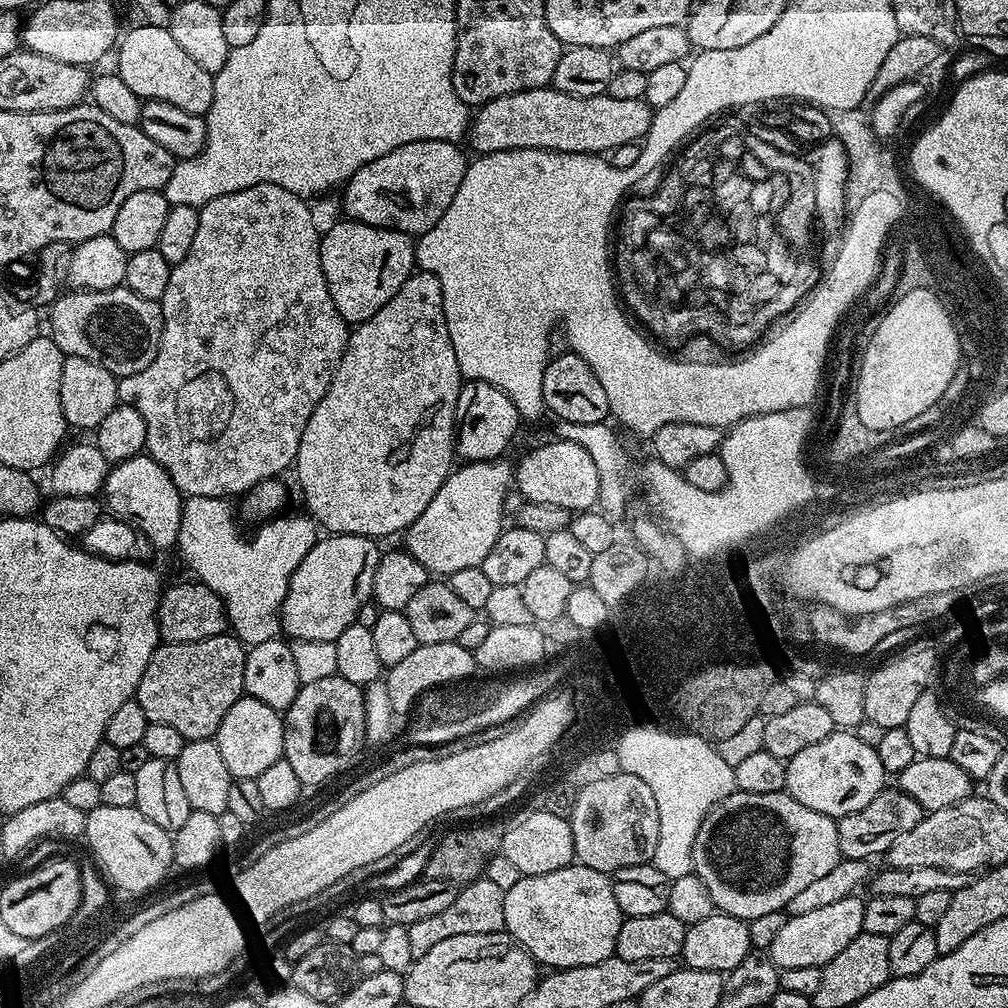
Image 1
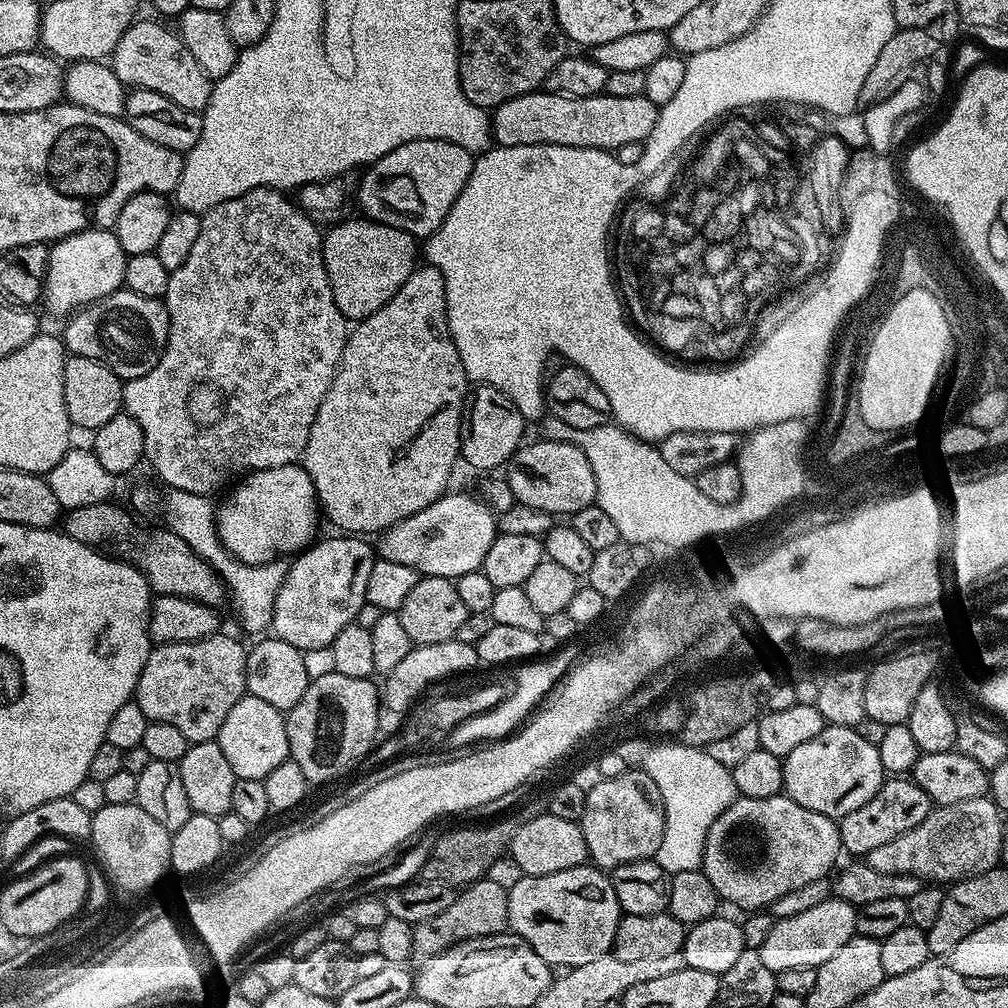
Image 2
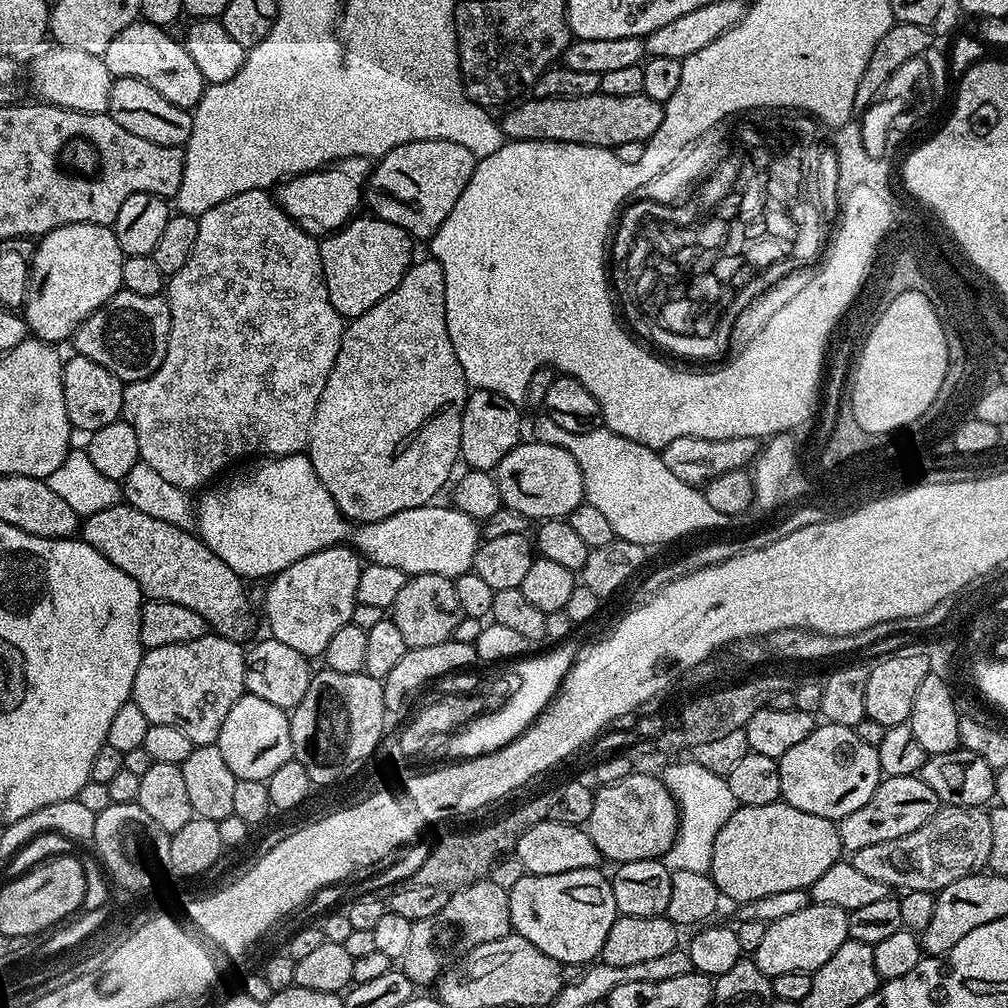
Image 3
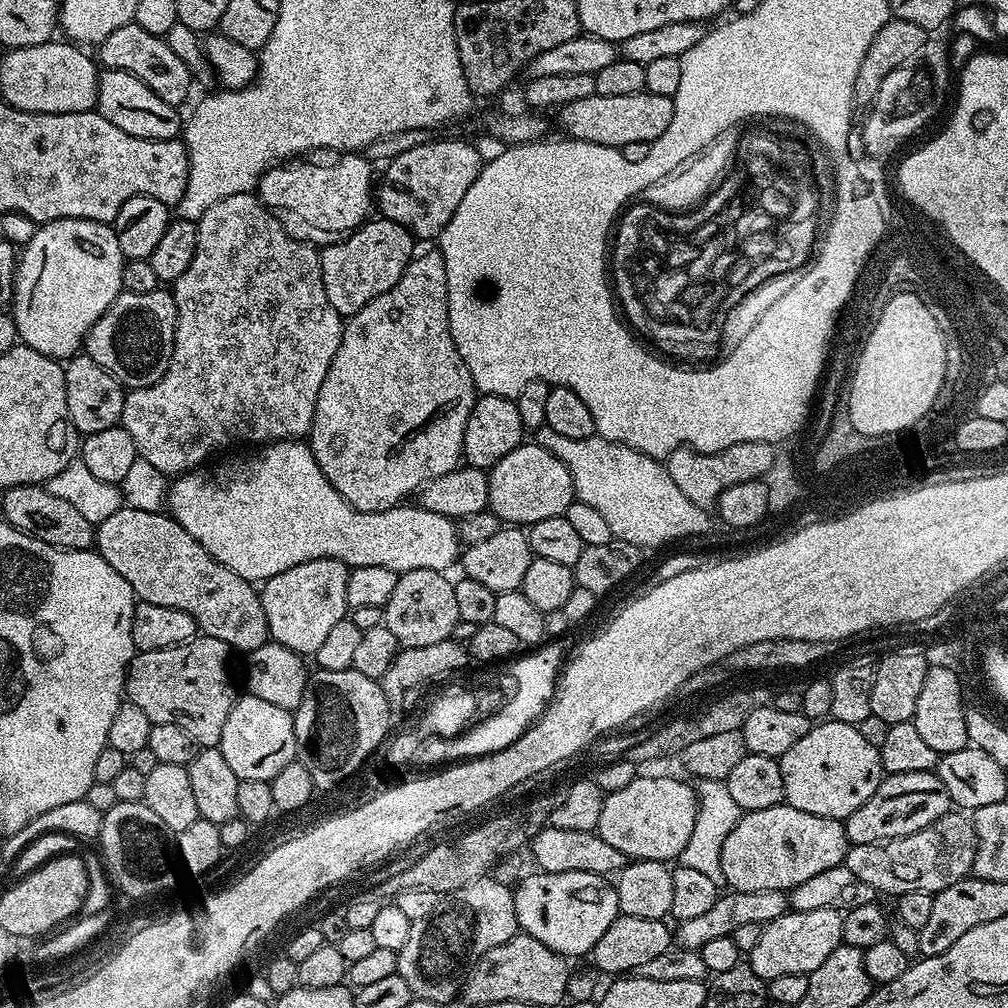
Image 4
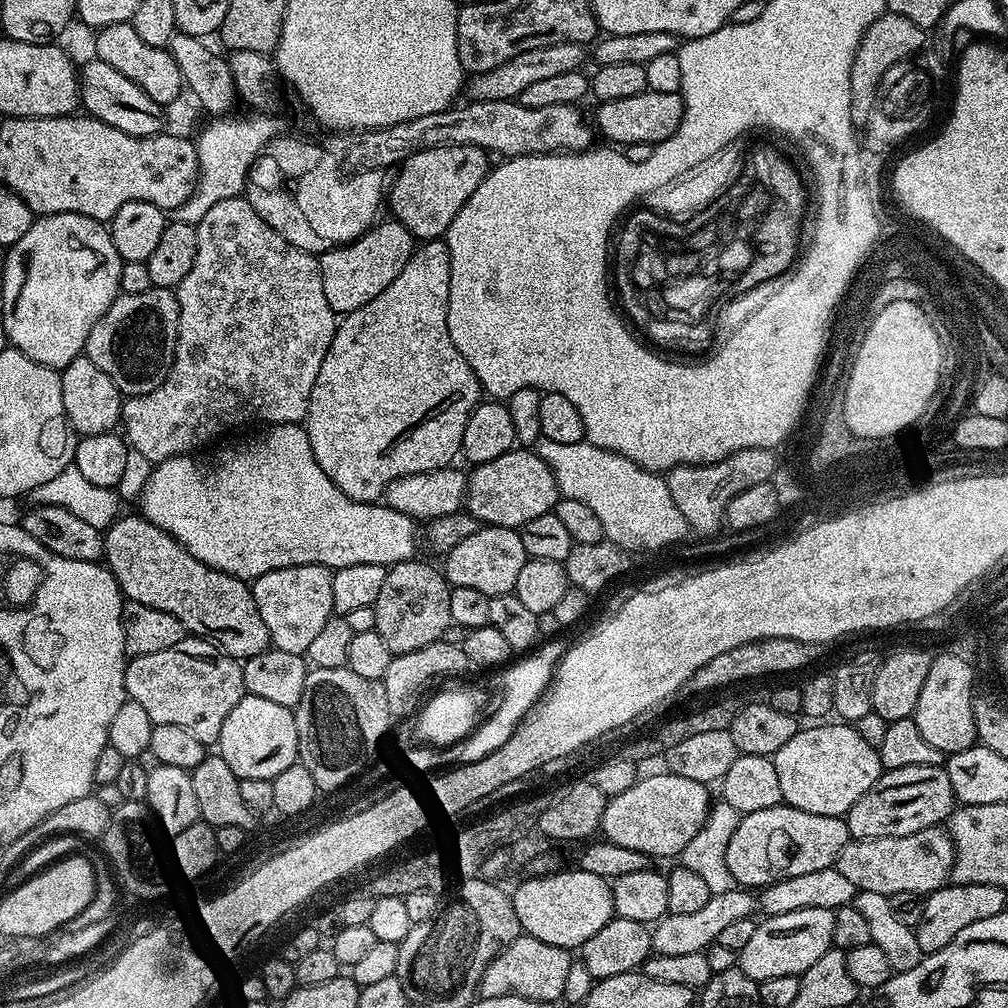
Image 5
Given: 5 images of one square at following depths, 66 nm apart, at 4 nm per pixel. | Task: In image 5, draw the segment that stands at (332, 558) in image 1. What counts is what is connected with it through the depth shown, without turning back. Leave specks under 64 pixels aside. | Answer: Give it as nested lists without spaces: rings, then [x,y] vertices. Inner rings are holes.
[[[303,564],[270,570],[250,584],[250,599],[258,606],[262,622],[266,622],[269,641],[290,654],[307,653],[310,641],[333,616],[333,569],[317,564]]]

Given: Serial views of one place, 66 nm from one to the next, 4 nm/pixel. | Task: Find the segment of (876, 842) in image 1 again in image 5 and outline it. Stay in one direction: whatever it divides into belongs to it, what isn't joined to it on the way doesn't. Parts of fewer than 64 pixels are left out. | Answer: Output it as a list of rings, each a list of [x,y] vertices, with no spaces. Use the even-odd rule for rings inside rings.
[[[902,766],[898,770],[881,771],[878,782],[850,806],[846,814],[848,835],[853,840],[869,840],[879,836],[918,834],[918,830],[943,825],[957,807],[954,786],[950,786],[947,767]]]

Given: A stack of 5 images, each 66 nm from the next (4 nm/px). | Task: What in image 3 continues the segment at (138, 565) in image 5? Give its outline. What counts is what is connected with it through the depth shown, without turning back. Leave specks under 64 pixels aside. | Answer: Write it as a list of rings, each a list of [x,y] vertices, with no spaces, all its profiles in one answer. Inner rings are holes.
[[[121,502],[110,506],[110,510],[83,517],[82,539],[114,562],[118,570],[126,570],[147,599],[174,602],[195,610],[215,635],[237,642],[253,639],[256,616],[244,590],[245,581],[189,529],[162,522],[162,518],[150,518],[150,514],[142,514],[142,510]]]

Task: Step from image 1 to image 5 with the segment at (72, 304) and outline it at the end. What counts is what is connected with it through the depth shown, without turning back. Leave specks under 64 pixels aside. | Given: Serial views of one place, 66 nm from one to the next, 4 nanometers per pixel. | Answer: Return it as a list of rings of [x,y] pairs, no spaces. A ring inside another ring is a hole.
[[[148,288],[140,294],[121,294],[117,296],[110,310],[98,318],[94,330],[90,330],[86,345],[86,355],[118,386],[121,397],[141,396],[150,394],[150,390],[158,390],[172,369],[172,359],[176,356],[176,335],[178,334],[178,318],[180,307],[176,301],[176,294],[170,288]]]

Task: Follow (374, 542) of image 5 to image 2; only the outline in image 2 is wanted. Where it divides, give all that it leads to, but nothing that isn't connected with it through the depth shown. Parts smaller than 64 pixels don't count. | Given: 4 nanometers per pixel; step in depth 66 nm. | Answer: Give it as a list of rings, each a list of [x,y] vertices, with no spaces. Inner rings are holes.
[[[299,463],[249,472],[236,486],[216,508],[218,538],[235,560],[241,560],[244,564],[265,564],[288,554],[284,552],[299,553],[317,539],[318,505],[314,482],[310,482],[310,474]],[[451,492],[383,533],[379,537],[379,559],[402,562],[402,566],[410,566],[420,576],[441,576],[451,581],[462,574],[481,571],[486,550],[490,550],[498,535],[496,516],[483,499]]]

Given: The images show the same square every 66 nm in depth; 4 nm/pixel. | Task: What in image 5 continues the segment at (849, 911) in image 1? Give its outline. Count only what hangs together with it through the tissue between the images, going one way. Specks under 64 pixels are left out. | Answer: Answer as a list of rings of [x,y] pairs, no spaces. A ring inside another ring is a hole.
[[[811,908],[761,919],[750,942],[746,942],[738,953],[738,966],[757,982],[766,978],[782,978],[782,974],[801,976],[833,947],[835,917],[833,909]]]

